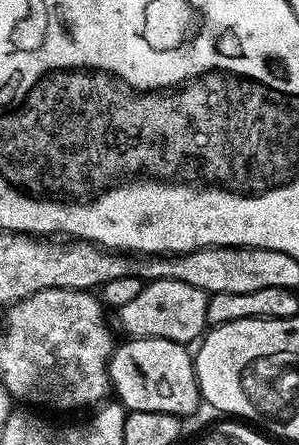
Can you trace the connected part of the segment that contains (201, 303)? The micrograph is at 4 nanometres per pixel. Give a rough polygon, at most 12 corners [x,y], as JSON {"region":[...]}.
{"region":[[177,279],[149,281],[118,309],[131,339],[195,343],[208,296]]}

